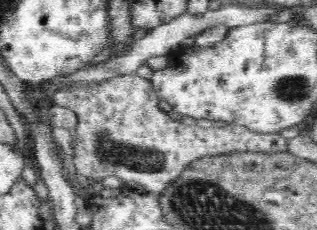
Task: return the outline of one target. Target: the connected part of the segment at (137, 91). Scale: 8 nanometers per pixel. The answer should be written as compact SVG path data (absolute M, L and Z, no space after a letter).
M135 73L114 77L98 85L70 87L70 89L54 93L52 99L53 104L71 109L77 115L78 125L72 130L72 145L74 146L72 163L77 175L87 177L91 182L114 176L125 184L136 183L136 185L142 185L146 192L159 195L194 161L202 157L223 156L231 152L284 152L288 147L288 139L284 139L279 133L255 133L240 125L232 124L226 127L203 129L198 125L188 127L182 122L172 120L158 106L160 97L156 95L150 80Z

